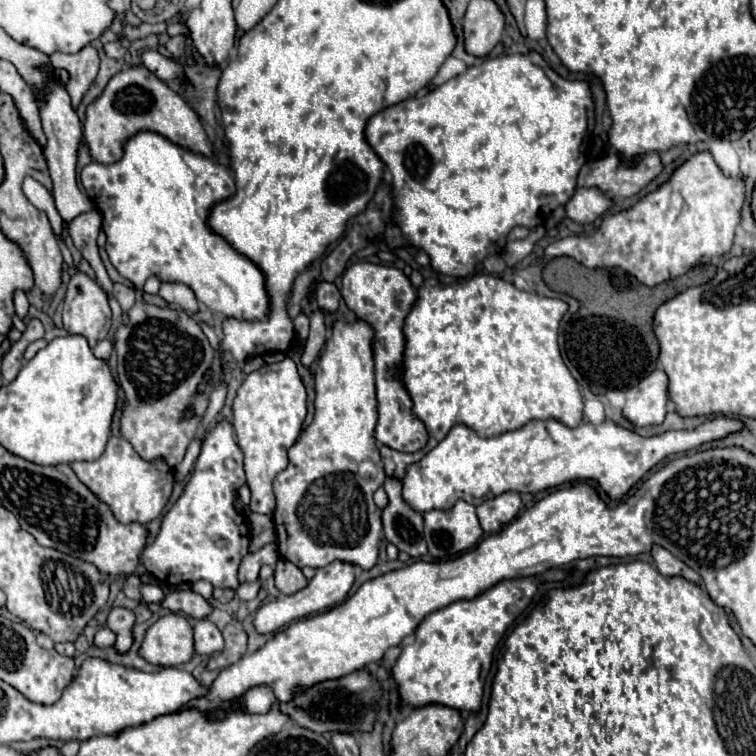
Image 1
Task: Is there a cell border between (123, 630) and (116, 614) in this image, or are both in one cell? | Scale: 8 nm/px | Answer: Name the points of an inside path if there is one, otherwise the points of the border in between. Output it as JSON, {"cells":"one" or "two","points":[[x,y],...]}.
{"cells":"one","points":[[118,626]]}

